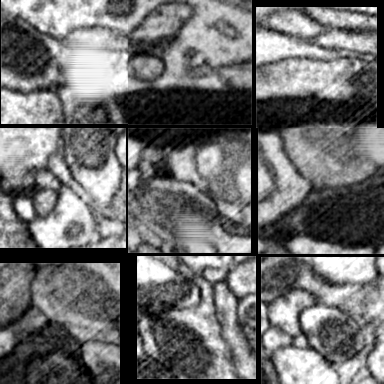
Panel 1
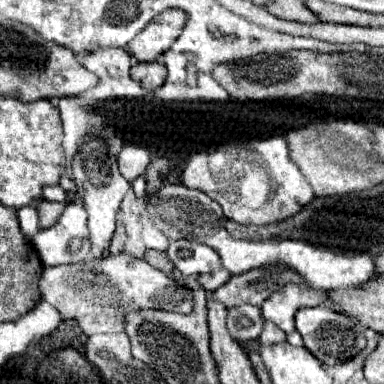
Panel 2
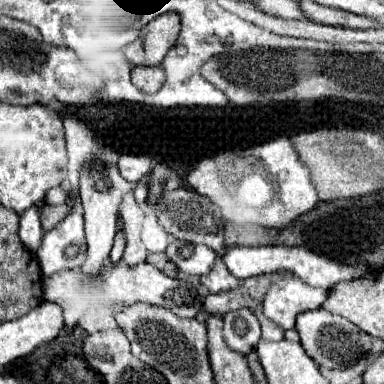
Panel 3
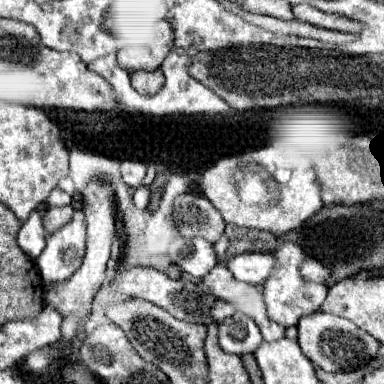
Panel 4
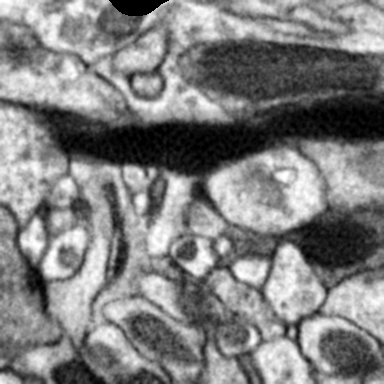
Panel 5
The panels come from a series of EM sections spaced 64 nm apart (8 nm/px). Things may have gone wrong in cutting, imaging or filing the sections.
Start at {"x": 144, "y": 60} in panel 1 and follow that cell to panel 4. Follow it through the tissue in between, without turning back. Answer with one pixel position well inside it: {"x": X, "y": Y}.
{"x": 148, "y": 82}

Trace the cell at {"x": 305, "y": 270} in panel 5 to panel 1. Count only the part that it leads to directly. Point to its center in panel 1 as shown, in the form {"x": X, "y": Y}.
{"x": 284, "y": 313}

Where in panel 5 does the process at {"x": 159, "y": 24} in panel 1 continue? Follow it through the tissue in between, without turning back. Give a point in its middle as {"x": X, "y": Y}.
{"x": 143, "y": 58}

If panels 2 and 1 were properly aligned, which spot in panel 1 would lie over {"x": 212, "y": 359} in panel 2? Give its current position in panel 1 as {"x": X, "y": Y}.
{"x": 221, "y": 353}

